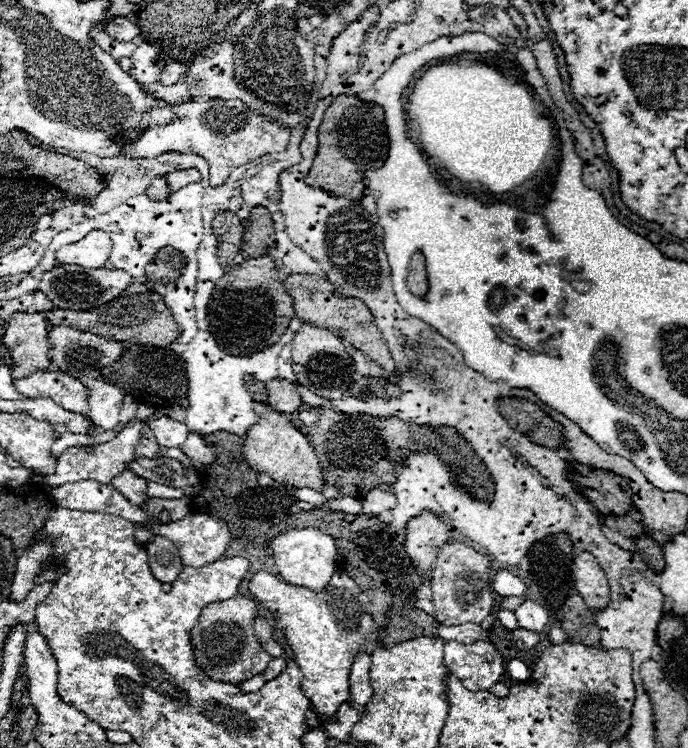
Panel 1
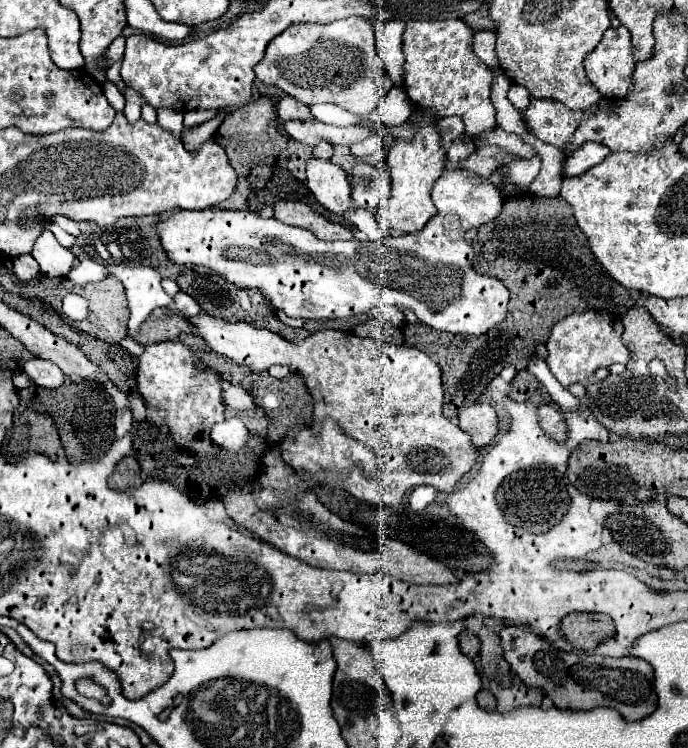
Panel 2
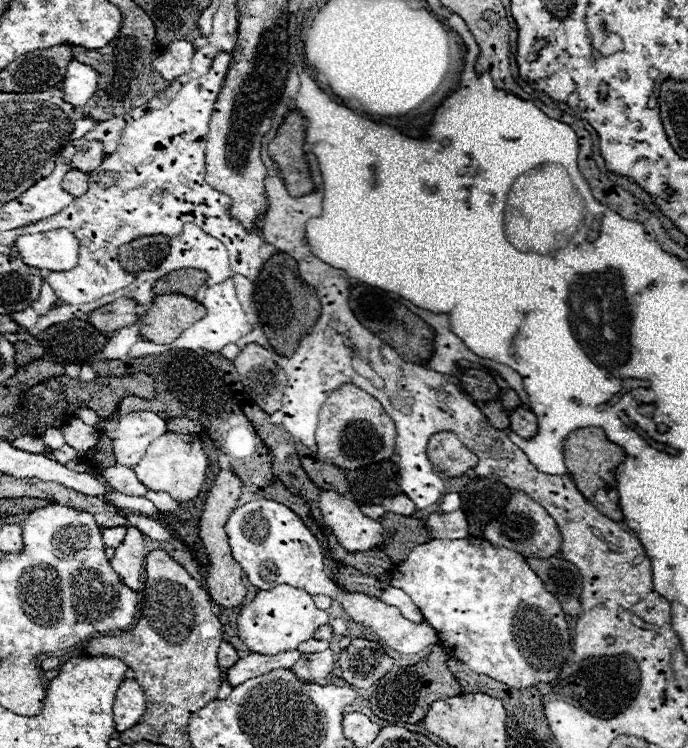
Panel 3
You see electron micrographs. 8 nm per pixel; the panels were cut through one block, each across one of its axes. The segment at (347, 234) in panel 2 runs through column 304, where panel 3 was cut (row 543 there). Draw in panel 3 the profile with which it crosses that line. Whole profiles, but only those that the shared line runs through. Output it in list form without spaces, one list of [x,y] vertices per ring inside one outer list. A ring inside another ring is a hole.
[[[220,470],[216,474],[216,480],[212,482],[210,490],[208,490],[208,498],[200,516],[200,538],[208,550],[208,562],[210,562],[210,570],[206,574],[206,588],[210,598],[220,604],[222,608],[232,608],[238,606],[244,598],[246,598],[246,586],[242,584],[242,566],[232,558],[230,554],[230,544],[228,544],[228,534],[224,530],[224,524],[228,520],[228,516],[236,510],[238,506],[238,498],[242,494],[242,482],[240,478],[232,472],[232,470]]]

